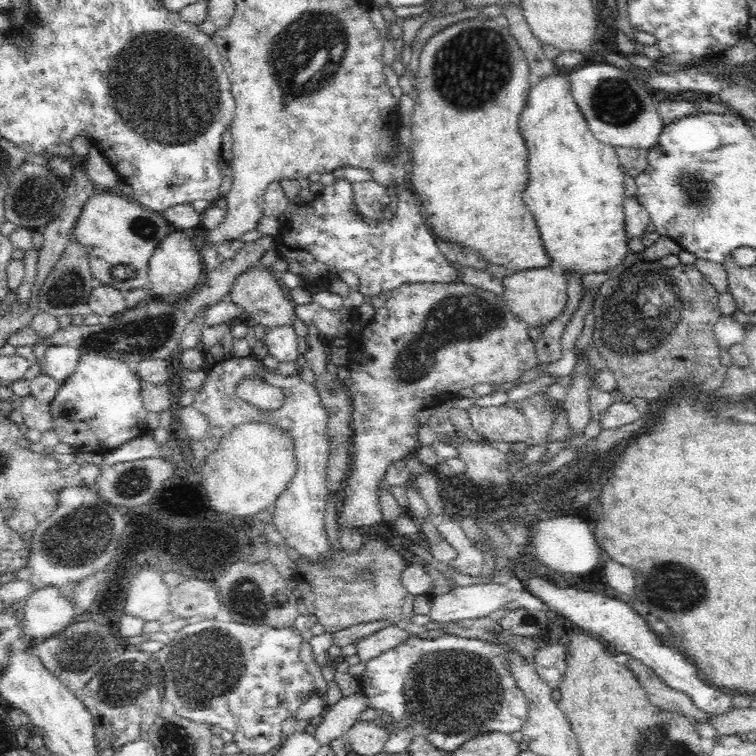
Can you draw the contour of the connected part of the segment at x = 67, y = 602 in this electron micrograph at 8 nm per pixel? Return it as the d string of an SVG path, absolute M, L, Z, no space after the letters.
M45 586L33 591L26 599L23 612L25 614L22 621L23 633L32 639L33 644L44 642L44 640L56 636L58 632L62 632L64 628L72 625L77 620L73 598L62 595L62 591L54 586Z

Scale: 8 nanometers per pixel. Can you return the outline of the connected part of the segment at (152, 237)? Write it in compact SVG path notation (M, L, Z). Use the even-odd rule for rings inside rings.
M97 189L83 207L69 239L74 237L86 247L94 279L126 296L131 290L149 288L149 260L158 244L171 231L170 223L160 213L146 209L114 191Z

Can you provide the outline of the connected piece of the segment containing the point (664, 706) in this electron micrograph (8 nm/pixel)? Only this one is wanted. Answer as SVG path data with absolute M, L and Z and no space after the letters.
M628 660L626 667L640 682L651 704L663 711L684 715L691 722L708 723L711 715L698 709L688 694L669 688L647 665L640 660Z

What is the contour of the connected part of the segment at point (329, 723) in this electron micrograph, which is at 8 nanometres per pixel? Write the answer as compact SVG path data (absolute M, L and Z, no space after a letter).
M358 683L359 691L343 697L334 706L325 708L320 725L316 726L314 736L321 746L330 745L333 740L345 734L352 724L359 720L362 711L369 706L367 695Z

